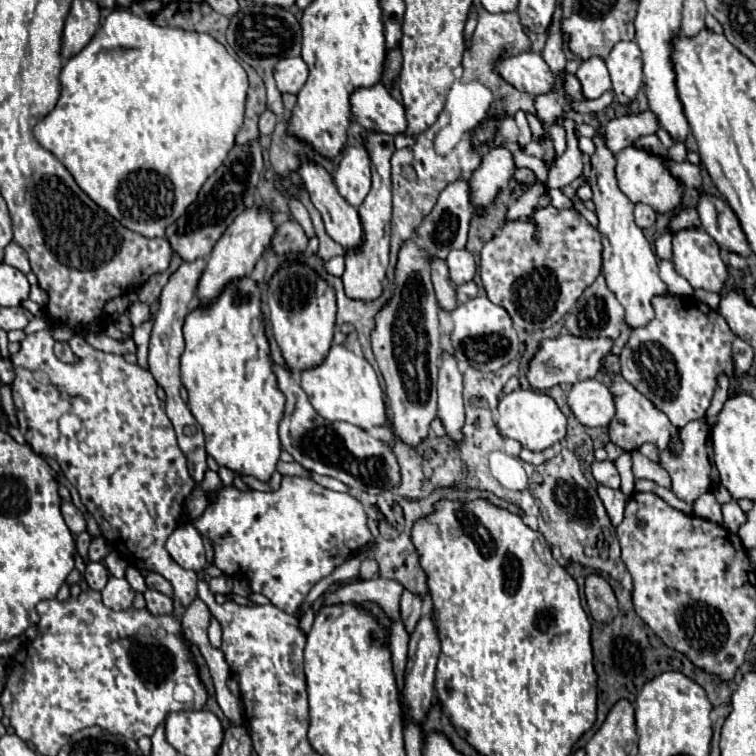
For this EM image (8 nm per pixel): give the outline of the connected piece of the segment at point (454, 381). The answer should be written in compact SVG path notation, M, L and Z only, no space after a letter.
M444 351L440 359L438 377L438 417L444 421L446 433L452 439L462 437L464 425L464 403L462 403L462 373L452 353Z

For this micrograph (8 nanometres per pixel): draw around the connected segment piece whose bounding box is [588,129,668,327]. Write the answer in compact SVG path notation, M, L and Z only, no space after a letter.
M596 129L596 135L592 137L596 151L590 157L590 187L592 187L592 201L596 205L596 215L598 215L598 231L602 235L602 269L608 281L610 291L616 295L616 299L622 303L626 309L626 323L630 327L642 327L654 317L652 309L652 297L654 295L666 295L668 287L664 281L658 277L658 261L656 255L646 241L642 229L634 223L634 203L618 189L616 185L616 157L614 153L606 147L604 131Z

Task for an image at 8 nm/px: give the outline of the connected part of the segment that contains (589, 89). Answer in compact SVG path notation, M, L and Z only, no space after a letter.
M596 55L592 59L582 61L580 69L576 71L576 77L582 83L582 91L584 91L586 99L596 99L604 91L610 89L610 75L608 75L606 63L604 63L604 59L600 59Z

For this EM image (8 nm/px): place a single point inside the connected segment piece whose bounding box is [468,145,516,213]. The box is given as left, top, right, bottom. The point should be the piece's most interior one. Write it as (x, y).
(497, 167)

